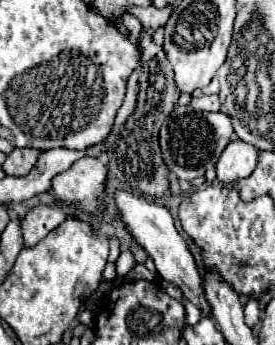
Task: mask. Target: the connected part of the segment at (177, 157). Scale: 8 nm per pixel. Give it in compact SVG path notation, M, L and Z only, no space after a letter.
M175 106L169 114L167 122L161 126L161 154L169 172L173 172L179 180L195 180L205 176L209 168L215 168L221 152L229 144L233 134L231 118L223 112L195 112L187 106Z

